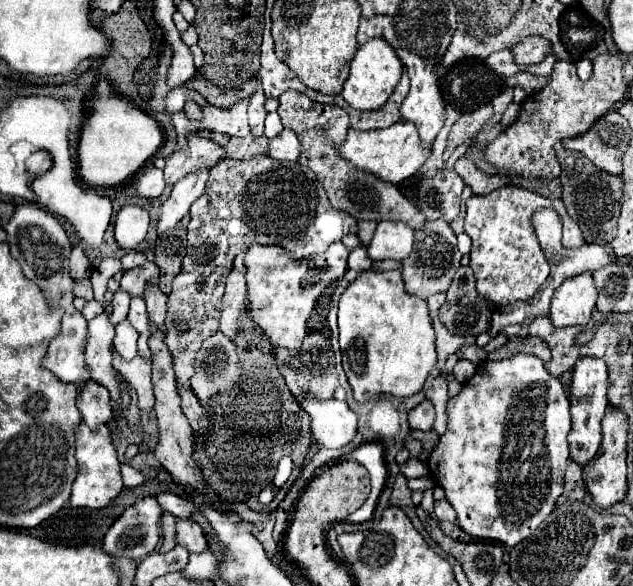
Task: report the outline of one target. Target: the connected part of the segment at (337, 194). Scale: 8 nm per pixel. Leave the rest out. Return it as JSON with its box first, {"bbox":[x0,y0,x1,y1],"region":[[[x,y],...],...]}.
{"bbox":[277,90,425,228],"region":[[[297,90],[283,92],[279,102],[277,112],[283,126],[291,128],[303,144],[299,162],[317,174],[317,180],[325,186],[333,208],[339,208],[357,220],[403,220],[411,228],[417,228],[425,222],[423,212],[411,200],[407,200],[395,184],[385,182],[371,172],[359,170],[339,156],[339,146],[345,142],[349,130],[349,116],[339,106],[313,102],[309,96]]]}

